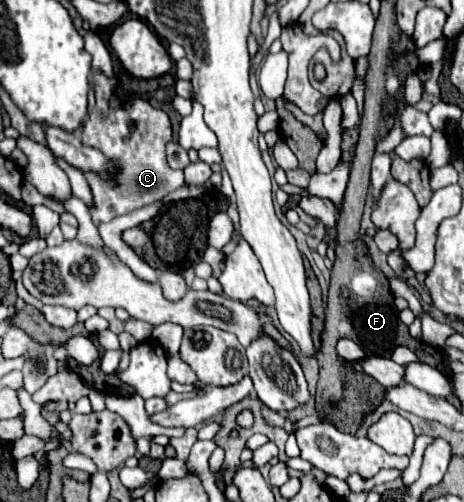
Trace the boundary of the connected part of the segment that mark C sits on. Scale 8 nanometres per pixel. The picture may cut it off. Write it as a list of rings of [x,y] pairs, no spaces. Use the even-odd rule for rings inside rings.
[[[96,73],[92,83],[96,85],[96,97],[102,103],[106,103],[106,107],[98,103],[98,107],[92,109],[92,113],[86,119],[84,131],[82,131],[82,143],[94,149],[100,149],[104,155],[108,155],[120,165],[118,177],[84,173],[90,183],[92,195],[94,195],[94,207],[90,209],[92,221],[98,225],[102,221],[110,221],[118,215],[144,207],[152,201],[158,201],[166,193],[172,193],[184,187],[184,173],[170,169],[166,163],[164,147],[172,139],[172,127],[164,111],[154,109],[150,103],[142,99],[134,99],[126,107],[124,105],[110,107],[110,99],[114,97],[112,89],[116,85],[116,79],[108,79],[106,75]]]

